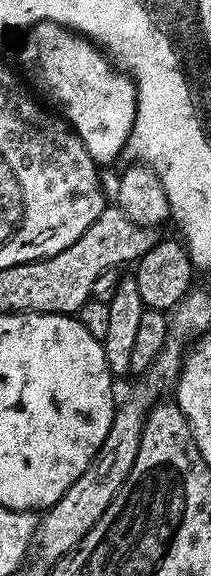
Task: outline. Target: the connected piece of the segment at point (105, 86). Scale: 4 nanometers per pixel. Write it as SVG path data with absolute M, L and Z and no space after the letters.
M45 20L26 29L24 36L27 37L19 60L27 71L29 84L31 79L30 87L70 124L96 165L111 164L119 155L122 157L135 125L135 81L116 68L98 44L91 43L66 24Z

